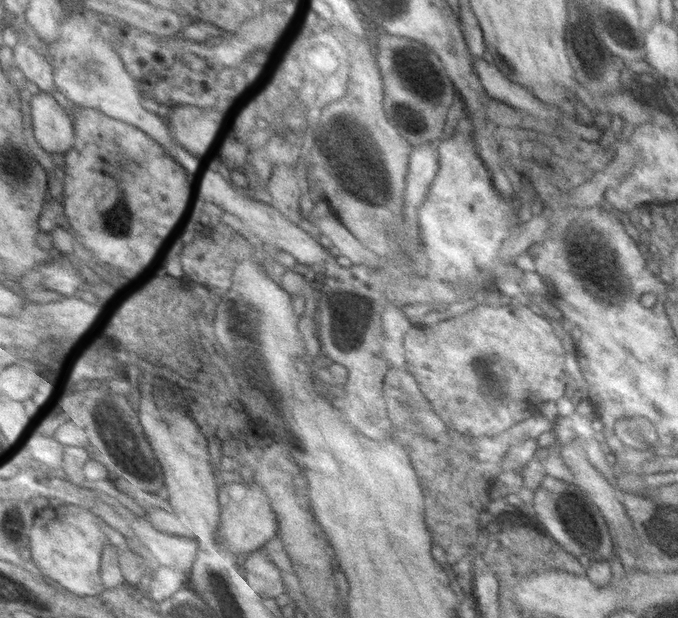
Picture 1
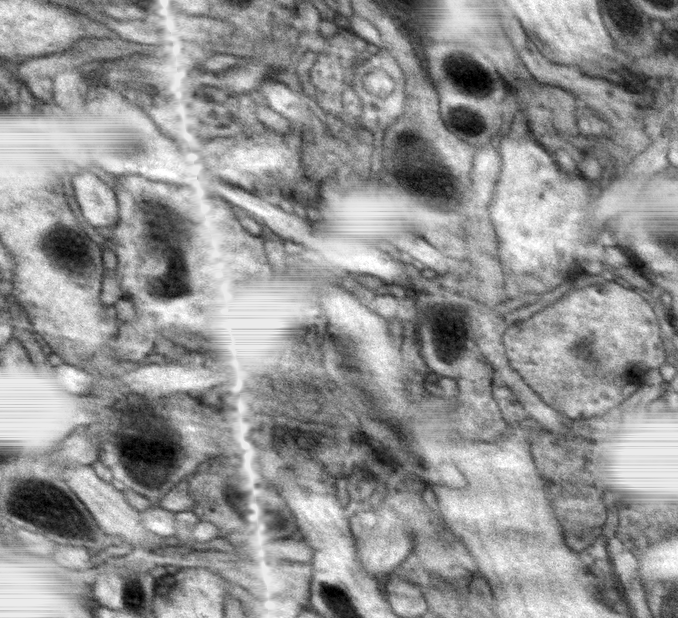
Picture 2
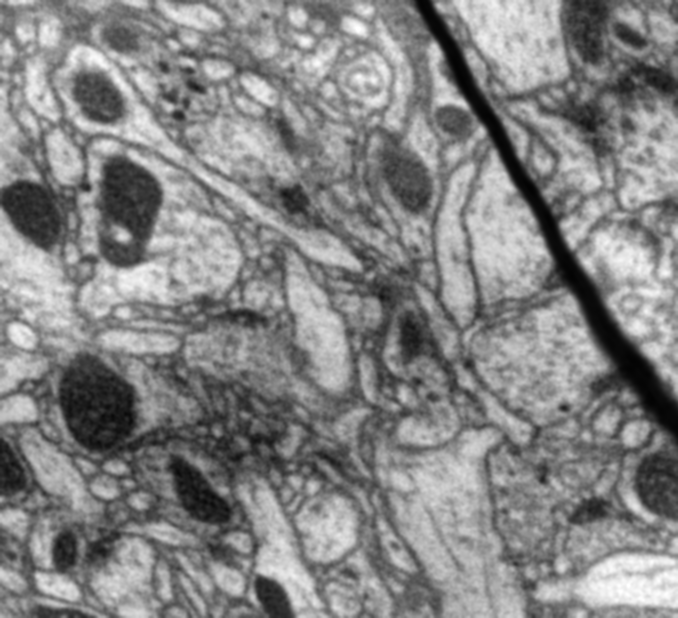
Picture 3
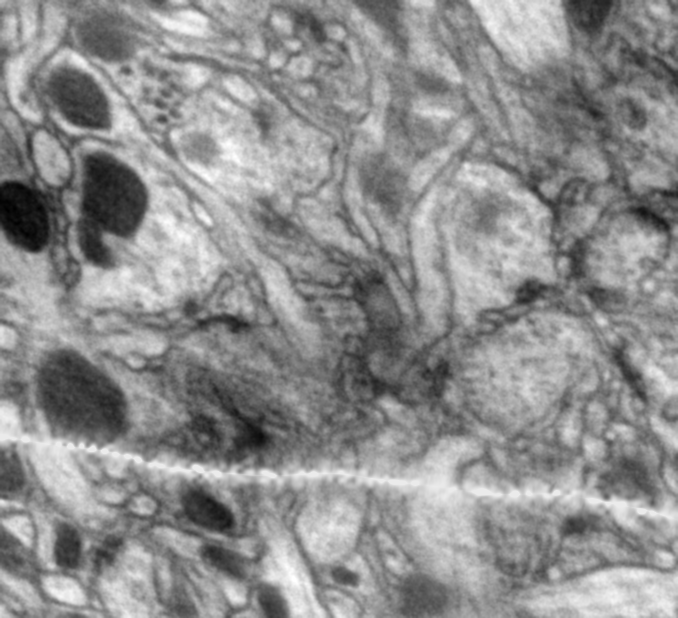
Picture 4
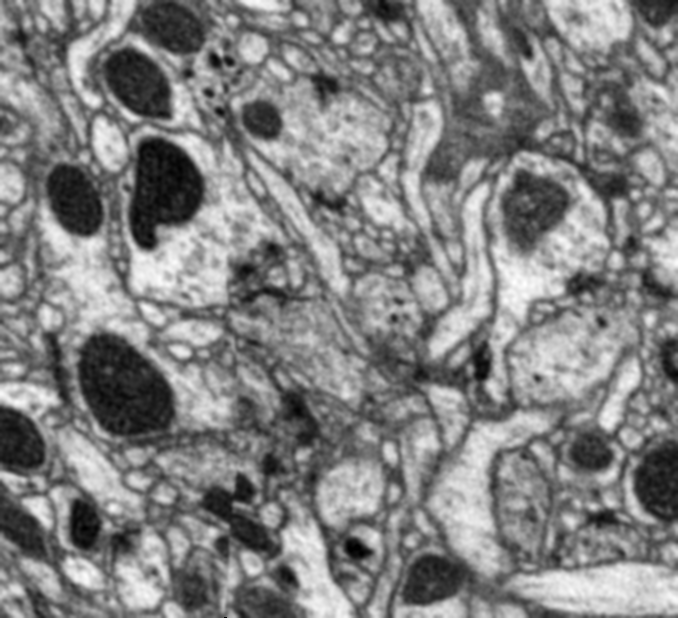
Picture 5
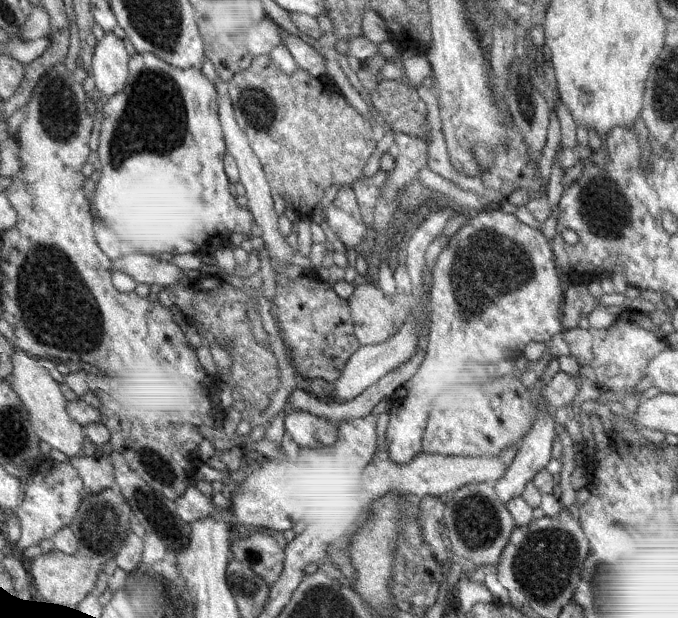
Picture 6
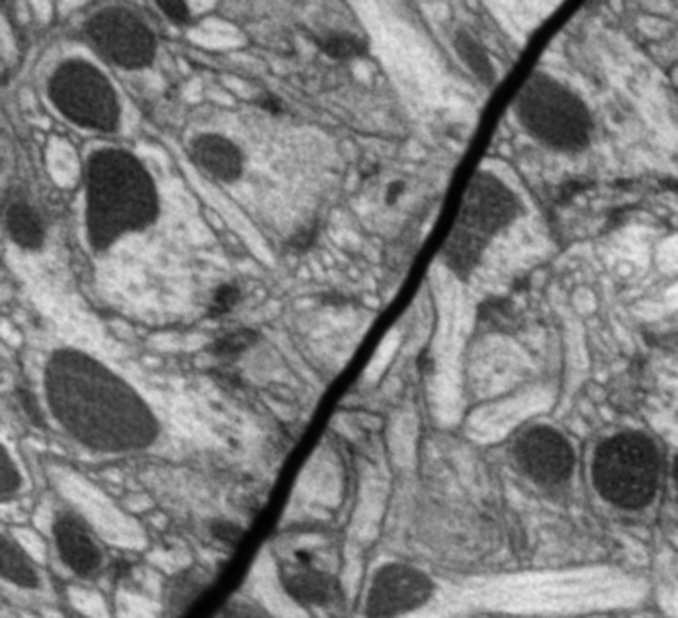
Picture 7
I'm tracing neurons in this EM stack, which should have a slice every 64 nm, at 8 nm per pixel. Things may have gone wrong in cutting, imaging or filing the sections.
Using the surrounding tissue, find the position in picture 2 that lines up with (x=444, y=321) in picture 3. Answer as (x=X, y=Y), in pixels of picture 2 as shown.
(x=478, y=316)

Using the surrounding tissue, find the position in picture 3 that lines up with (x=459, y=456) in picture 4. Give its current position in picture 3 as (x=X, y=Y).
(x=481, y=447)

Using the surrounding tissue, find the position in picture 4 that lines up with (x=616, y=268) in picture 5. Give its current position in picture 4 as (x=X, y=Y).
(x=565, y=274)

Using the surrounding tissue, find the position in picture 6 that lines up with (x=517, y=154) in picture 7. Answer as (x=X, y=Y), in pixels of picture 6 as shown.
(x=556, y=234)

